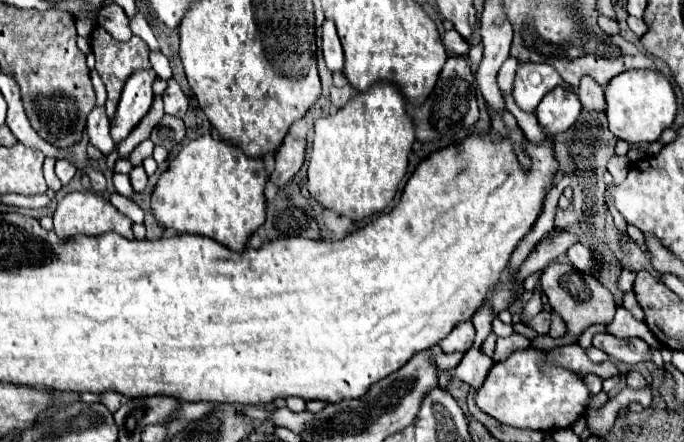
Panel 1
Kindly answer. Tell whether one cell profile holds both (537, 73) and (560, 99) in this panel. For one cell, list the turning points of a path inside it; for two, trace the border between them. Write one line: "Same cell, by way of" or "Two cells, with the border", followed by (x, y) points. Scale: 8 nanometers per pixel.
Two cells, with the border (535, 115), (542, 98), (548, 92), (554, 90), (554, 88), (562, 87), (576, 93)

